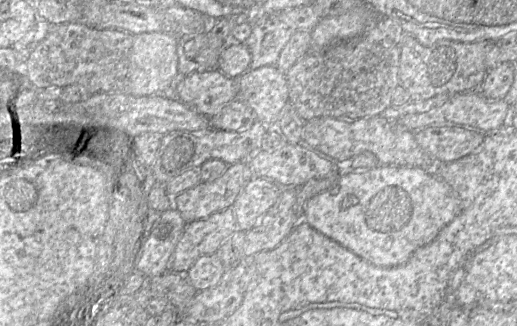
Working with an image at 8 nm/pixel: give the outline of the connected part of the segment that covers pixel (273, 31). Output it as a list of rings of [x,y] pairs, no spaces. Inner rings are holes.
[[[265,21],[253,23],[251,34],[242,42],[251,54],[249,69],[275,65],[281,50],[295,30],[297,29],[283,23]]]

